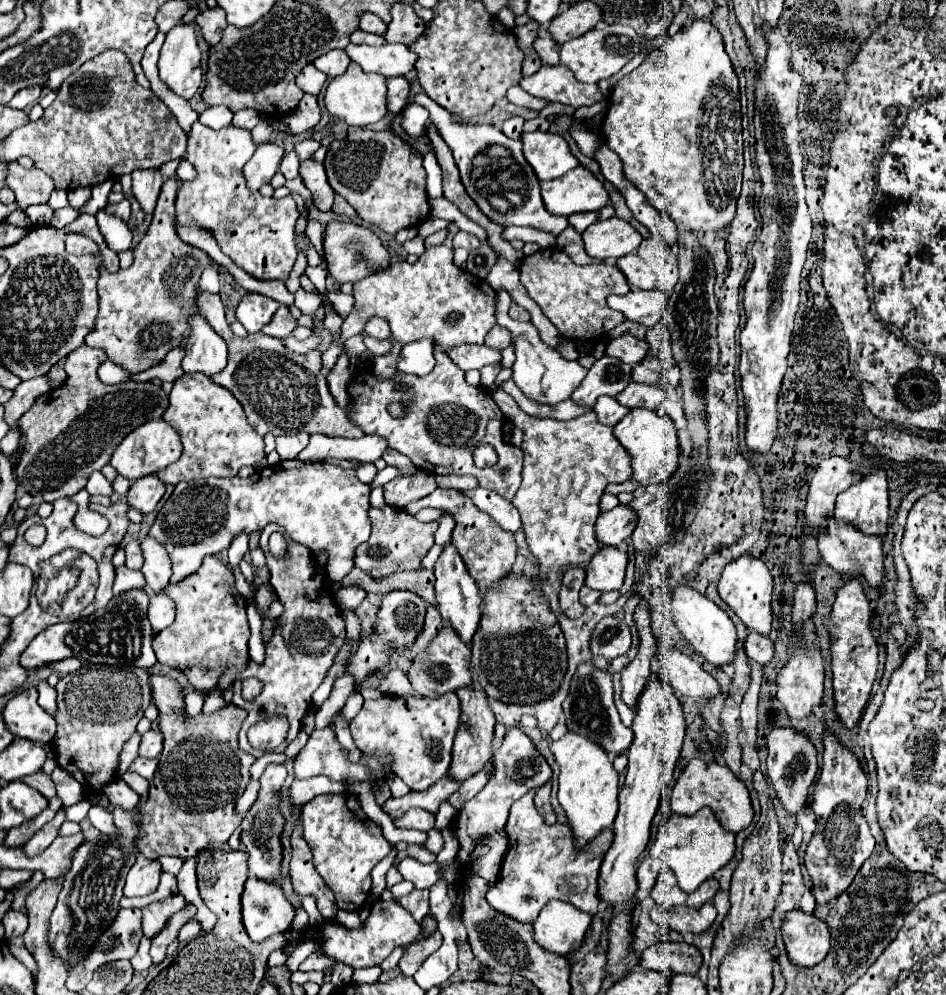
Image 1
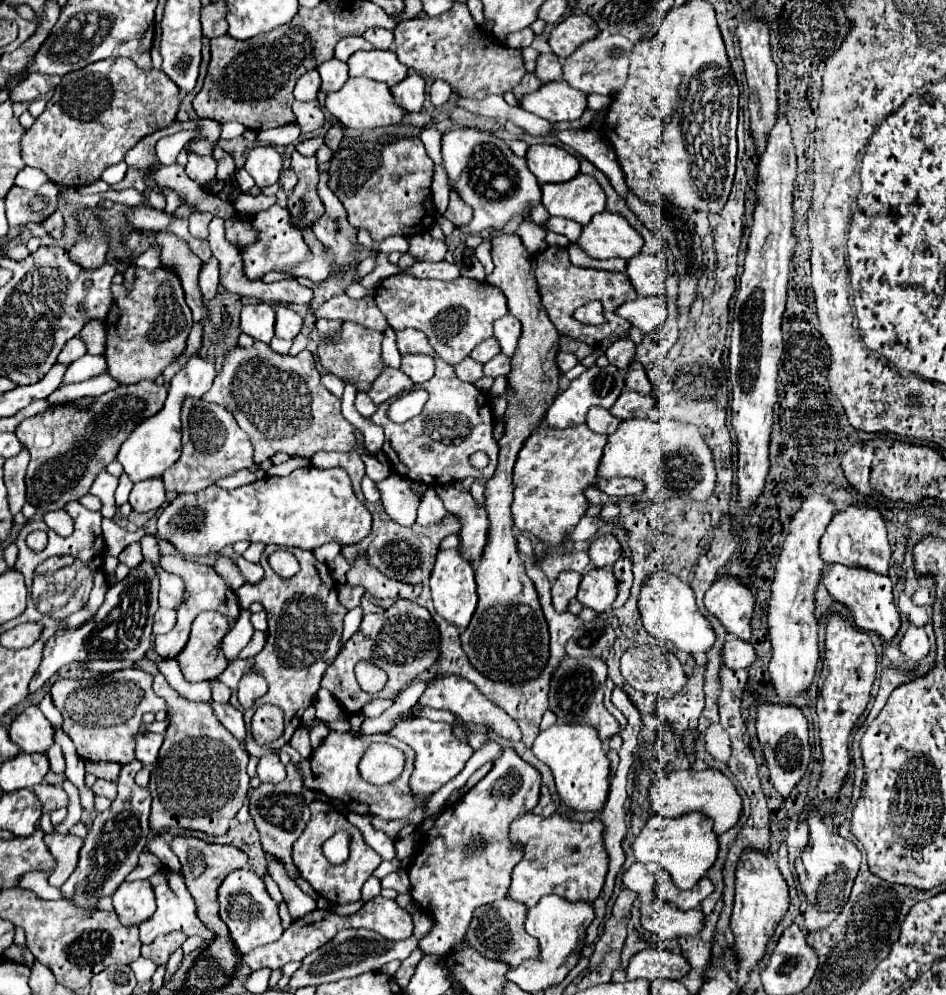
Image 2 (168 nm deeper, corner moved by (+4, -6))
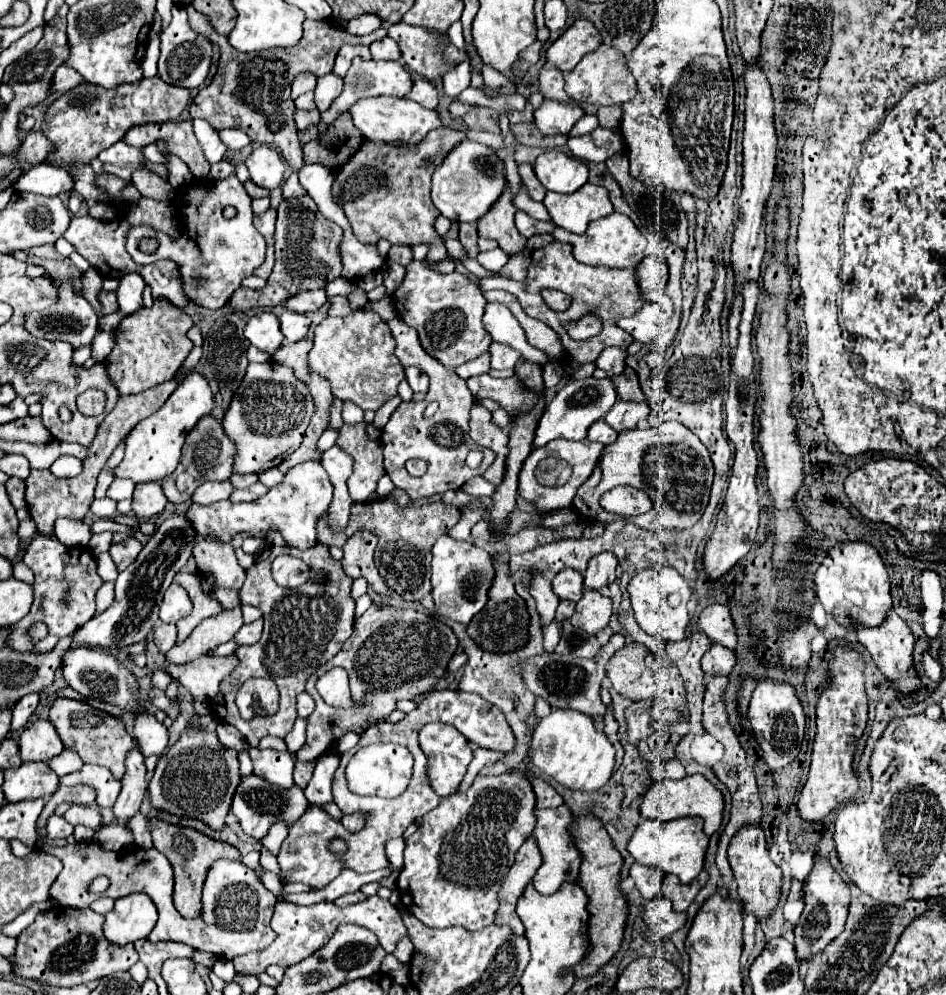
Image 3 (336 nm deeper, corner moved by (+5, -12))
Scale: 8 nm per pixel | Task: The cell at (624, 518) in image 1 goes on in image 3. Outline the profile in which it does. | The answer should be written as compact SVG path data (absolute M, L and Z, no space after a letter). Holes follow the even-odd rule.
M601 552L589 560L589 566L585 570L585 588L599 590L603 586L609 586L617 578L617 558L613 552Z

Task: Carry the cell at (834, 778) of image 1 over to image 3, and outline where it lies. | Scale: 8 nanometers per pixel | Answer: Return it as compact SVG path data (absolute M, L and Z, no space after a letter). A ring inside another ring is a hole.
M821 858L813 864L813 868L807 876L807 882L803 886L803 892L805 892L805 910L801 914L799 924L793 930L795 932L795 950L797 950L799 960L811 958L813 954L825 950L825 946L843 932L849 898L851 898L851 890L847 886L847 882L841 878L841 874L837 874L837 870L829 862L829 858Z

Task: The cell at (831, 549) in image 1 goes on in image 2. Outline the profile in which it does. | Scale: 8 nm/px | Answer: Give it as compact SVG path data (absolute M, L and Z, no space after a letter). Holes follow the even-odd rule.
M830 566L830 570L824 568L822 584L826 586L826 590L830 592L834 600L844 604L852 612L856 628L874 632L882 640L892 640L898 634L900 614L894 606L892 582L888 576L880 576L870 570L858 570L858 568L848 568L848 566Z

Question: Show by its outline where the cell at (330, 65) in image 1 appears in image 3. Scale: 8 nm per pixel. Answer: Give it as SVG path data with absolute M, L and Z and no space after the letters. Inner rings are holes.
M333 72L317 78L315 104L317 104L319 112L325 112L331 106L331 102L341 94L341 88L343 88L343 78L339 78Z

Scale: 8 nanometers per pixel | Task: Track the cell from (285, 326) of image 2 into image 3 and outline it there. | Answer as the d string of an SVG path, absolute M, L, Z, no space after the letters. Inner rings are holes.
M285 310L279 316L279 322L281 322L281 332L283 332L287 342L297 342L297 340L305 338L309 324L311 324L309 316L297 314L297 312L291 312L291 310Z

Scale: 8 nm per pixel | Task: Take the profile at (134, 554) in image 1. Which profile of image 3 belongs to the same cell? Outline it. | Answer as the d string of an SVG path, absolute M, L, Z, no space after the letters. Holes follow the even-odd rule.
M129 536L127 540L123 540L123 542L119 542L119 544L113 544L111 548L109 548L109 554L111 554L111 558L115 560L115 564L117 564L117 570L119 572L123 572L135 558L137 558L137 554L141 552L141 544L139 544L139 540L137 538L133 538L133 536Z

